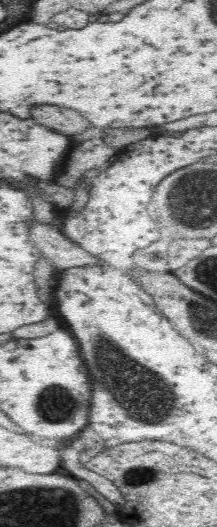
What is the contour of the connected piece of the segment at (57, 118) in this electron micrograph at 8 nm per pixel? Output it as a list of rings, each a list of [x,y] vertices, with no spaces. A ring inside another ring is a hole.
[[[34,105],[30,115],[38,125],[44,125],[48,129],[54,129],[54,131],[68,136],[78,134],[76,131],[84,131],[88,127],[92,127],[76,111],[64,109],[64,107],[54,107],[54,105],[38,105],[38,107]]]

